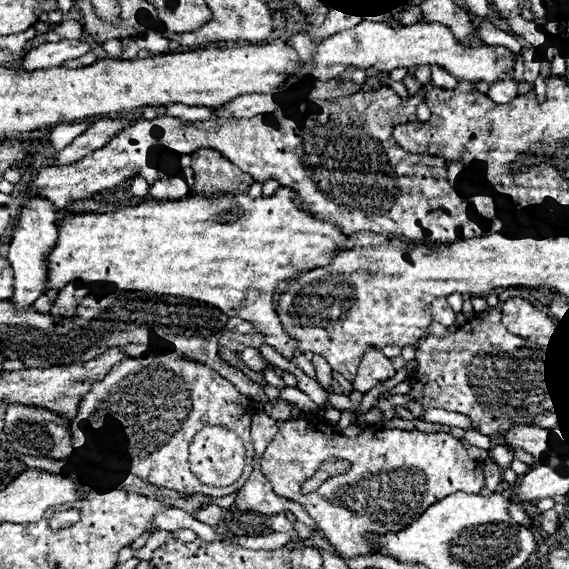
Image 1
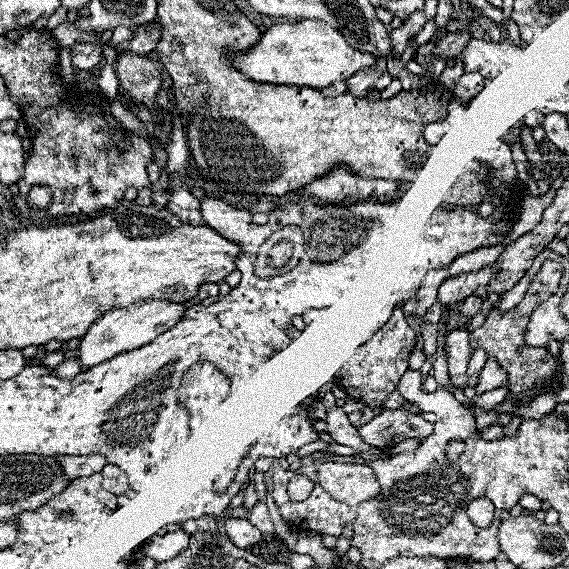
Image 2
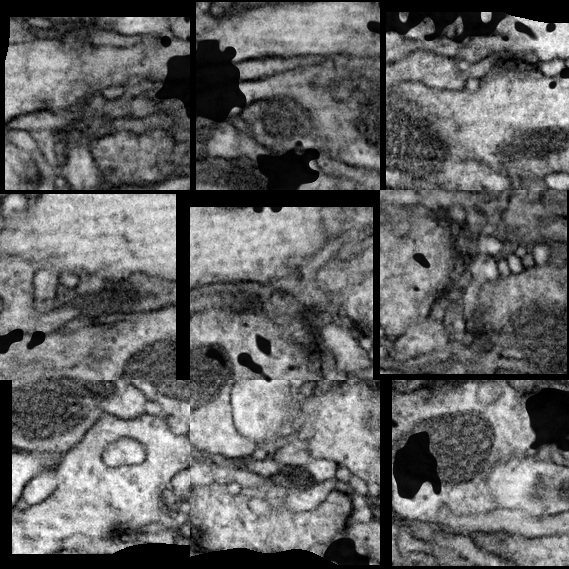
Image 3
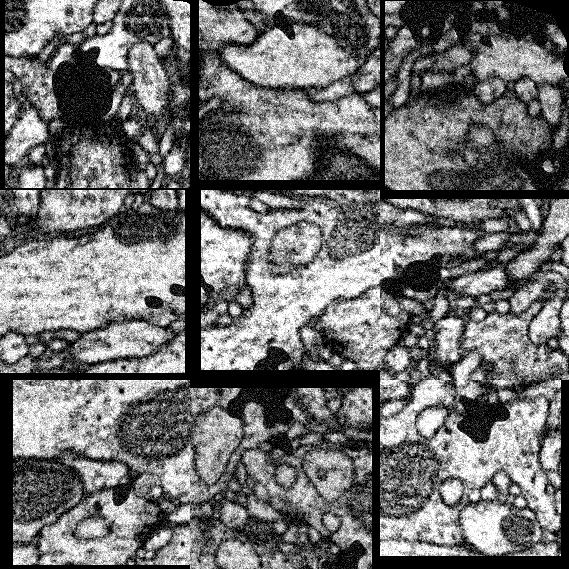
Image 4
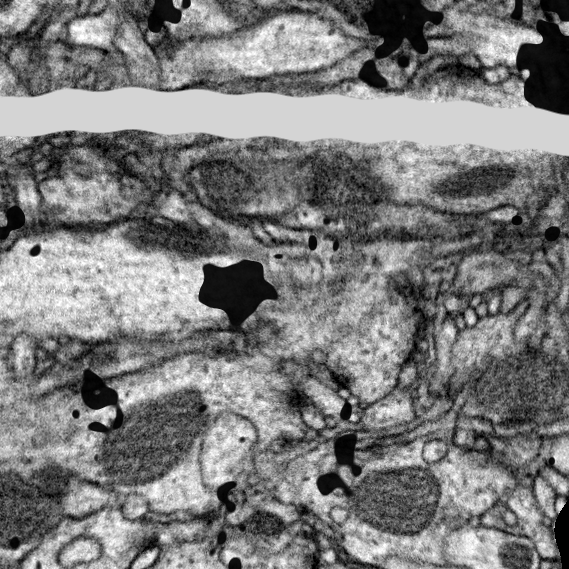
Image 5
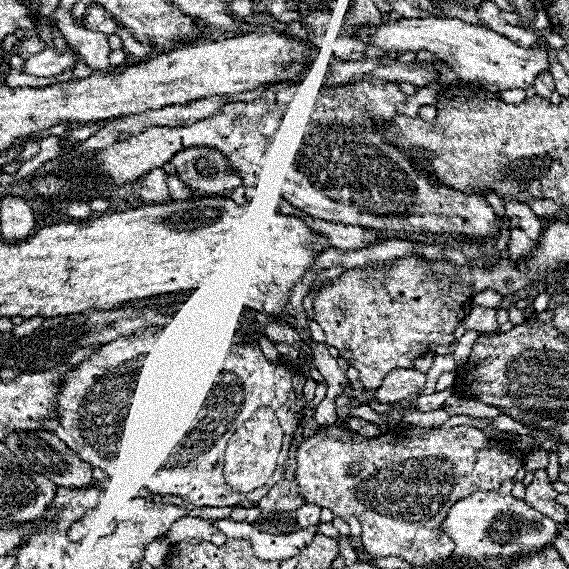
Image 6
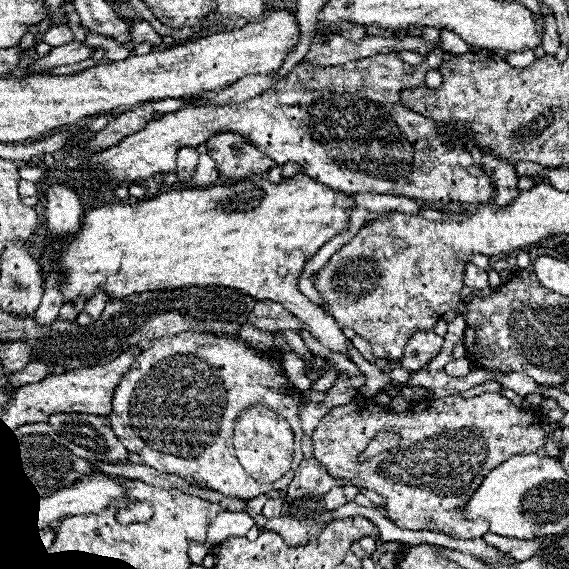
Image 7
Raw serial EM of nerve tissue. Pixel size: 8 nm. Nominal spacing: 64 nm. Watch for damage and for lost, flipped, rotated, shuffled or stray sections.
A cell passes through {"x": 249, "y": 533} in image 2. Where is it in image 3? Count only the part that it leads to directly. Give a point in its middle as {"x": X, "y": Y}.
{"x": 266, "y": 468}

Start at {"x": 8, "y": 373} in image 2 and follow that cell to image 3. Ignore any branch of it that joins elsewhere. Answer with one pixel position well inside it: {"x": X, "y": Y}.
{"x": 46, "y": 282}

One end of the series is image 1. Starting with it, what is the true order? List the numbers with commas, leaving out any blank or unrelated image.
1, 7, 6, 3, 5, 4, 2

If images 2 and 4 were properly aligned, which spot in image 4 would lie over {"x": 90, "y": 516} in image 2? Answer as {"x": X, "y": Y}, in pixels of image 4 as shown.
{"x": 119, "y": 525}

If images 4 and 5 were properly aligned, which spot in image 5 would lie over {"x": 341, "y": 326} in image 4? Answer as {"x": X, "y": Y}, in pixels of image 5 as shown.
{"x": 350, "y": 363}

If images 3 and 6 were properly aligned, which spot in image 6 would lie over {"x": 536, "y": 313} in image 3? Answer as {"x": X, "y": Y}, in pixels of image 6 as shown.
{"x": 533, "y": 365}

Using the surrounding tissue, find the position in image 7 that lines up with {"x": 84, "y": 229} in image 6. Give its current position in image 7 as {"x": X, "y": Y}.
{"x": 129, "y": 212}

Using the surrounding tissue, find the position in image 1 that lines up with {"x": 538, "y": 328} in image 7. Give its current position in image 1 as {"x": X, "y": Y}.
{"x": 494, "y": 373}

